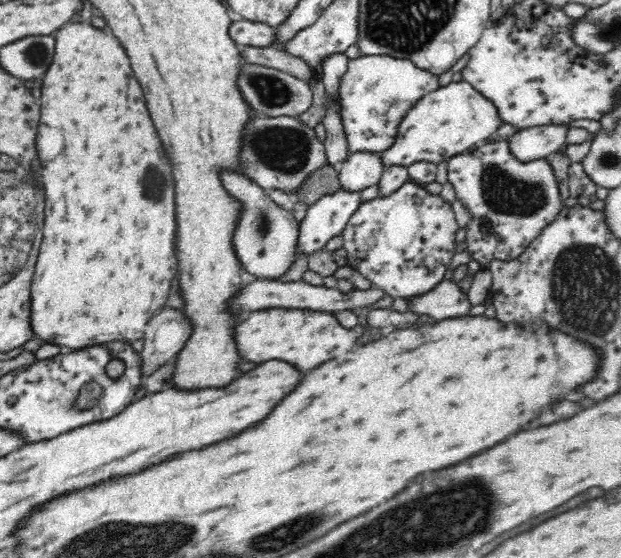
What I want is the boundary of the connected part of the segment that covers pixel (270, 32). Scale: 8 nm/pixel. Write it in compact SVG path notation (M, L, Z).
M237 19L237 21L231 21L228 34L240 51L243 46L271 46L276 36L274 30L263 23Z

